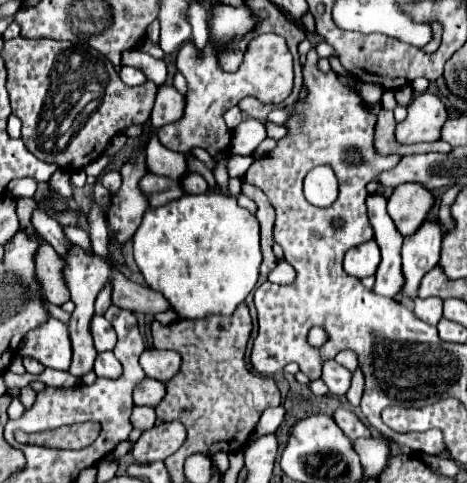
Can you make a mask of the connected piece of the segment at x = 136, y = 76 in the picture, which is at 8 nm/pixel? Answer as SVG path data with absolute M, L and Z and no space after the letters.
M121 66L119 76L127 86L139 86L147 80L147 76L139 68L133 68L133 66Z

